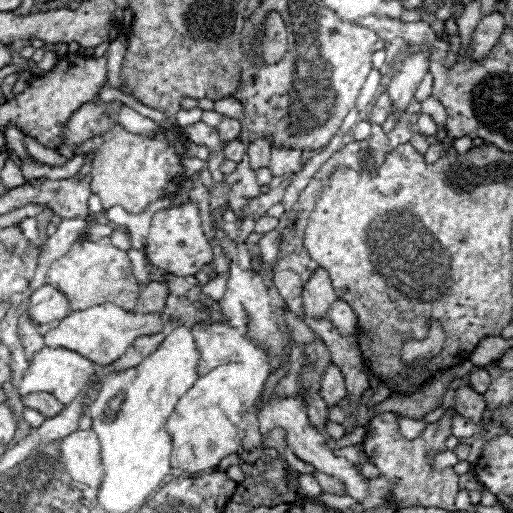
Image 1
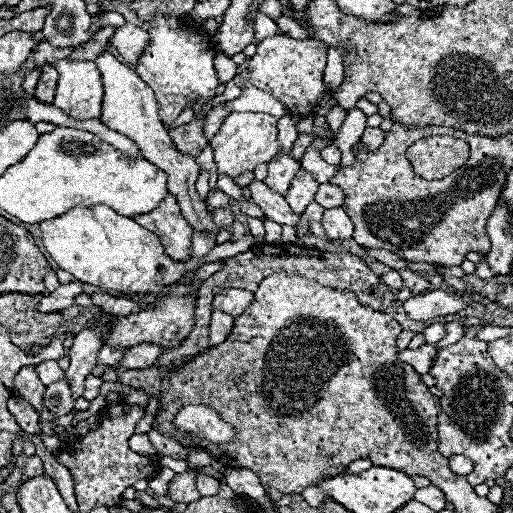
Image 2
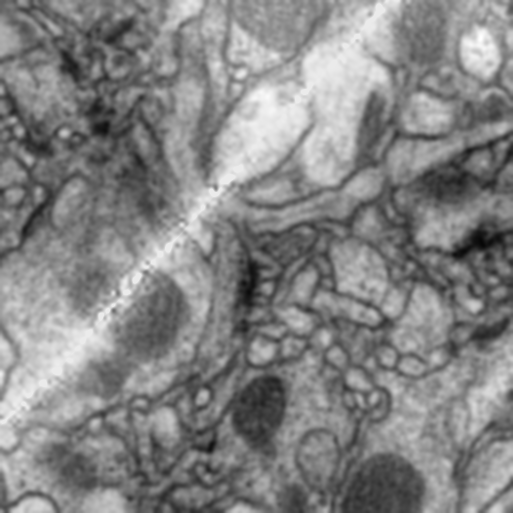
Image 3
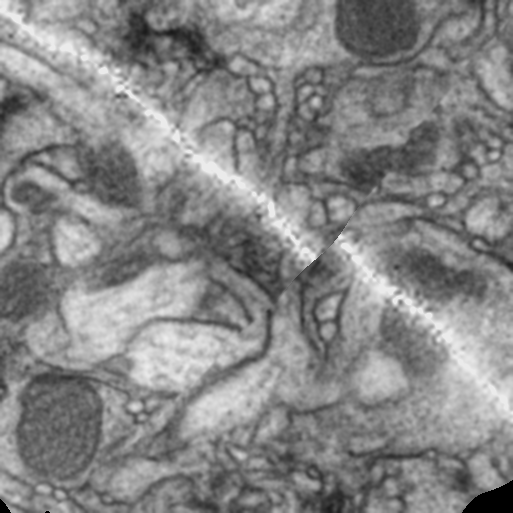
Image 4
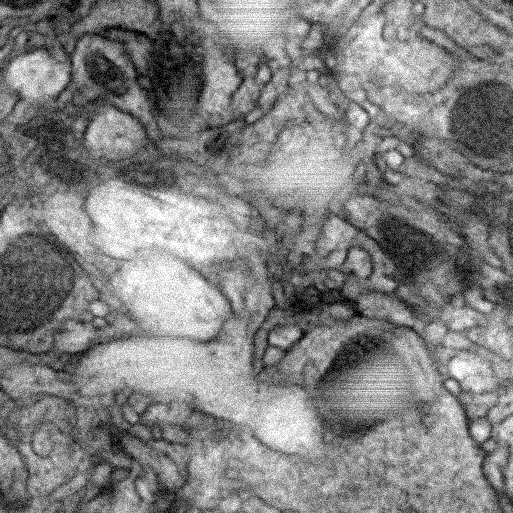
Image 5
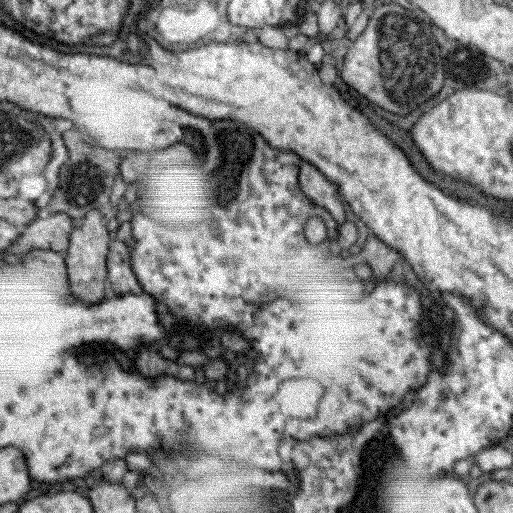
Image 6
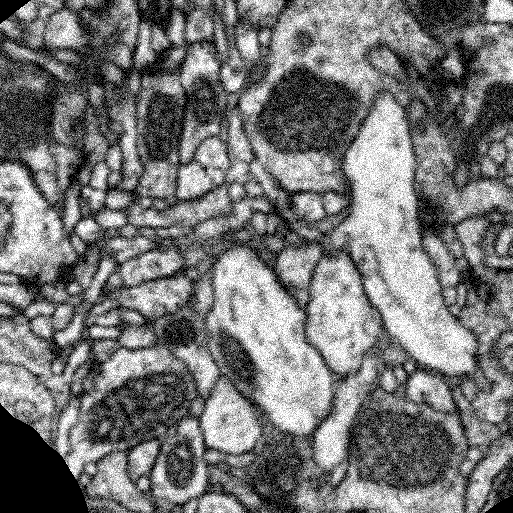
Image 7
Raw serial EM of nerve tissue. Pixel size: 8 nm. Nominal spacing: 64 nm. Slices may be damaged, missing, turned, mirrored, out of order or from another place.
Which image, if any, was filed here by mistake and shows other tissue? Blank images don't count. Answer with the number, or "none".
6

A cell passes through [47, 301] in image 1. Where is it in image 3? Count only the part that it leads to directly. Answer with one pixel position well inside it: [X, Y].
[480, 164]

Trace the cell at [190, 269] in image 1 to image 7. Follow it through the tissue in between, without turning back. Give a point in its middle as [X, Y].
[156, 263]

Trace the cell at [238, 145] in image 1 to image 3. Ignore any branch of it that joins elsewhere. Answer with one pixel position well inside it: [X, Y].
[355, 379]

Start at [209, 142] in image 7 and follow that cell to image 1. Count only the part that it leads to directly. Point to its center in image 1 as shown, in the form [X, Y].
[283, 161]

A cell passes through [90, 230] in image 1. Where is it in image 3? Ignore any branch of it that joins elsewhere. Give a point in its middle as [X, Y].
[431, 258]

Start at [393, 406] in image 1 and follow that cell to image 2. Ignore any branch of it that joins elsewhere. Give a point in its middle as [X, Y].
[166, 445]

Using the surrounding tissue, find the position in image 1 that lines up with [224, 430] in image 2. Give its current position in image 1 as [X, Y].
[434, 346]

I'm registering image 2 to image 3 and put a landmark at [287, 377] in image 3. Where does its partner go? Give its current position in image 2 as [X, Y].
[359, 198]

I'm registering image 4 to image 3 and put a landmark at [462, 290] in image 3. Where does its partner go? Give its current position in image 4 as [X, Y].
[166, 88]

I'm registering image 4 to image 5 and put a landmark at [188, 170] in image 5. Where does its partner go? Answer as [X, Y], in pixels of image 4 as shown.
[164, 237]

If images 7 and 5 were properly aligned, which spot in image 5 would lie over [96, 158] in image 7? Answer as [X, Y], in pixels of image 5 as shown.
[412, 166]

